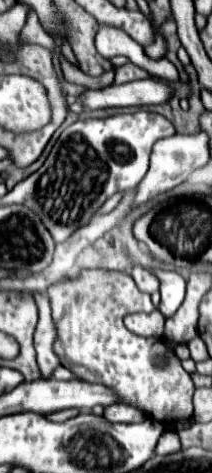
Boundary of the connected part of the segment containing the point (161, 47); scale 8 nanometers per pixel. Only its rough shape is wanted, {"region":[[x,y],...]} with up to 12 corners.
{"region":[[155,32],[145,54],[153,60],[165,58],[167,42]]}

